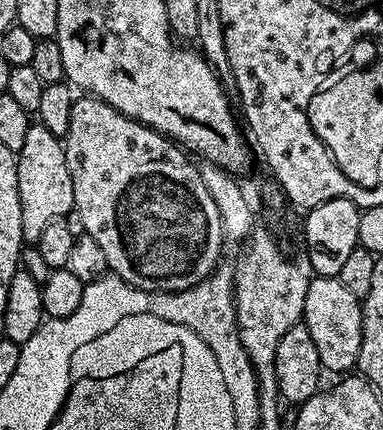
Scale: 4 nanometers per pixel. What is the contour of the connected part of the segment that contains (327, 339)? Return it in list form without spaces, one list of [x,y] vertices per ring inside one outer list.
[[[314,277],[309,280],[303,322],[307,333],[319,349],[319,361],[326,372],[349,373],[357,366],[361,348],[361,305],[335,277]]]

